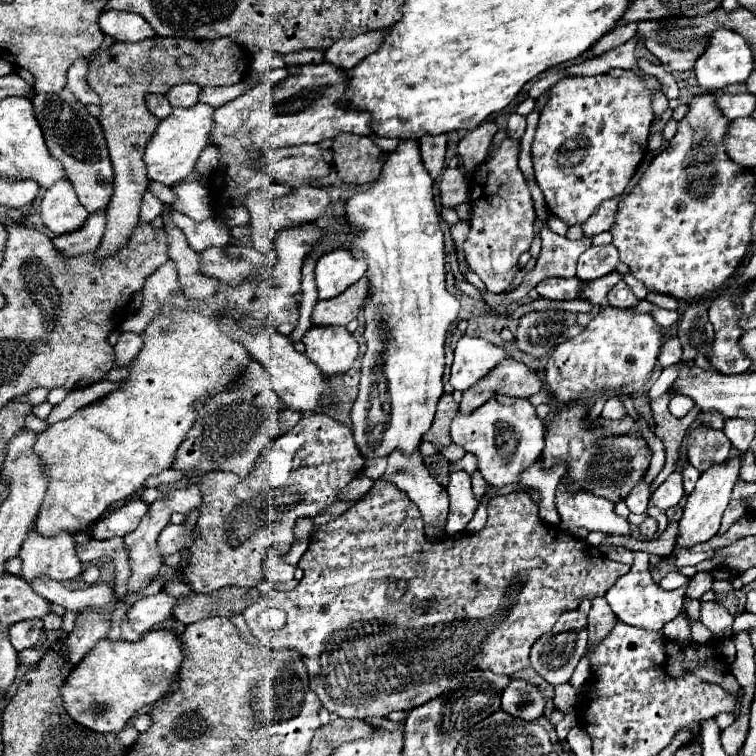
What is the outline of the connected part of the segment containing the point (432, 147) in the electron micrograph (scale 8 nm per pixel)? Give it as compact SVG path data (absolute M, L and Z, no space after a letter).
M424 136L418 140L422 162L432 178L438 178L444 170L444 154L446 154L446 136Z

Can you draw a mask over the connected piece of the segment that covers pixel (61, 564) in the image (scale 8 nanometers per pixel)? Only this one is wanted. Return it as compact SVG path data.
M32 528L22 544L20 558L24 562L20 578L26 582L40 578L40 574L58 582L82 574L82 562L76 556L74 538L68 532L62 532L56 538L46 538Z

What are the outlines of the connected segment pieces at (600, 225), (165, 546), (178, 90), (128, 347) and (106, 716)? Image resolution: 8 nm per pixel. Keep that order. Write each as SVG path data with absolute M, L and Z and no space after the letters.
M620 196L608 200L608 202L602 202L602 204L600 204L600 210L598 210L596 214L592 214L592 218L582 226L584 236L592 238L592 236L596 236L596 234L600 234L600 232L610 230L612 224L616 222L618 202L620 202Z
M168 524L160 532L160 538L158 538L158 554L160 554L160 558L166 558L166 556L170 556L174 552L190 548L194 538L196 538L194 530L186 530L180 524Z
M179 84L170 88L165 97L172 106L190 108L200 102L200 92L202 88L196 84Z
M132 332L120 334L120 340L118 340L116 348L114 348L116 364L118 366L130 364L136 358L136 354L140 352L140 348L142 348L142 334L132 334Z
M152 630L144 634L140 642L100 640L88 658L68 674L66 684L62 684L60 694L64 708L84 728L100 734L120 732L130 718L168 692L182 662L182 642L170 630Z

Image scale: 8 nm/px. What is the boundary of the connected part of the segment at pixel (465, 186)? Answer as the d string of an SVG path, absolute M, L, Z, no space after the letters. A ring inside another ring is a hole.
M446 168L440 182L440 202L446 208L456 208L470 202L470 182L464 178L460 168Z

